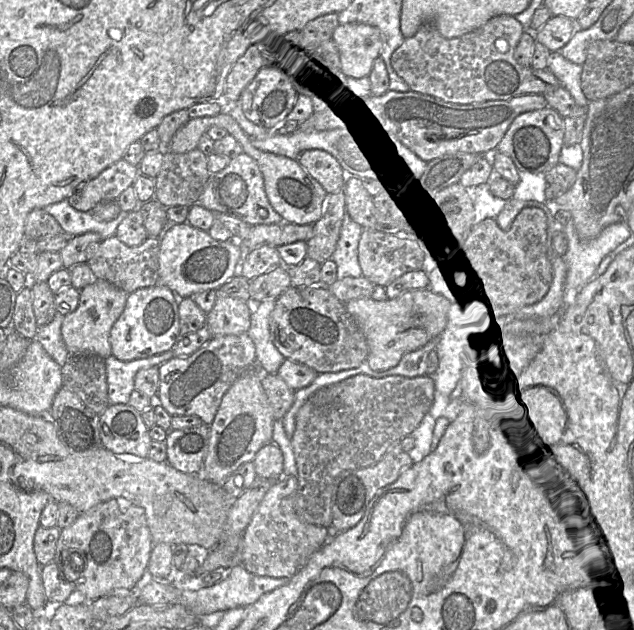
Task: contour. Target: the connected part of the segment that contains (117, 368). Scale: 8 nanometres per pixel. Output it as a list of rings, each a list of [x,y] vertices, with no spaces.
[[[173,351],[131,361],[120,361],[113,355],[104,359],[108,400],[110,404],[128,404],[134,390],[136,373],[141,369],[159,367],[173,356]]]

